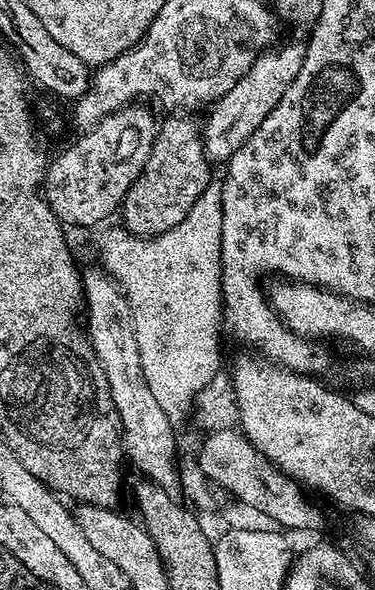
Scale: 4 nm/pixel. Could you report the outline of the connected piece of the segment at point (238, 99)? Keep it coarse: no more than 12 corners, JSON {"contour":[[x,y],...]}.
{"contour":[[300,41],[258,53],[201,126],[229,160],[304,65]]}

